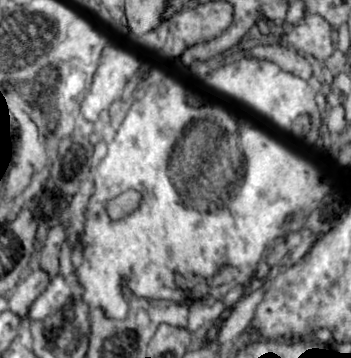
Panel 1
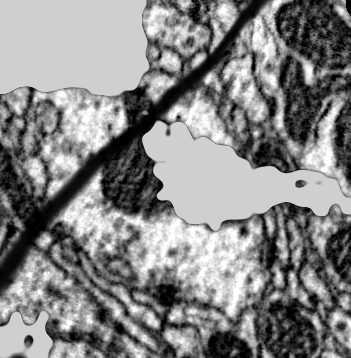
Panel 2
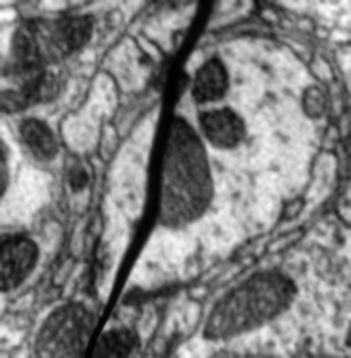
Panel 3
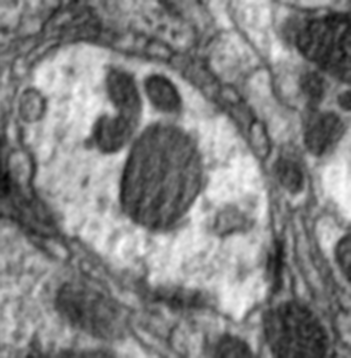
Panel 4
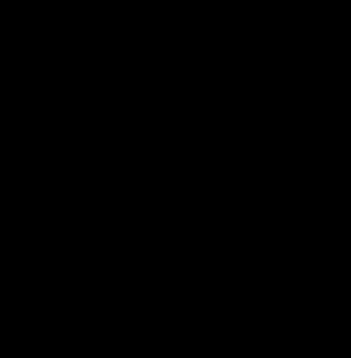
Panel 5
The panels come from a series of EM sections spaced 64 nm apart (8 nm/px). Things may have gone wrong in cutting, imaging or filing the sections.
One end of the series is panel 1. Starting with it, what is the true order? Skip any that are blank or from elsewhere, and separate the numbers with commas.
1, 2, 4, 3

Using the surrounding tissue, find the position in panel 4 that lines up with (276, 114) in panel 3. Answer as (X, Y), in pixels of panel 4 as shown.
(65, 116)

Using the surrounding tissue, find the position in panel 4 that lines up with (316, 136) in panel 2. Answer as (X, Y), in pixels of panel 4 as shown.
(331, 148)

